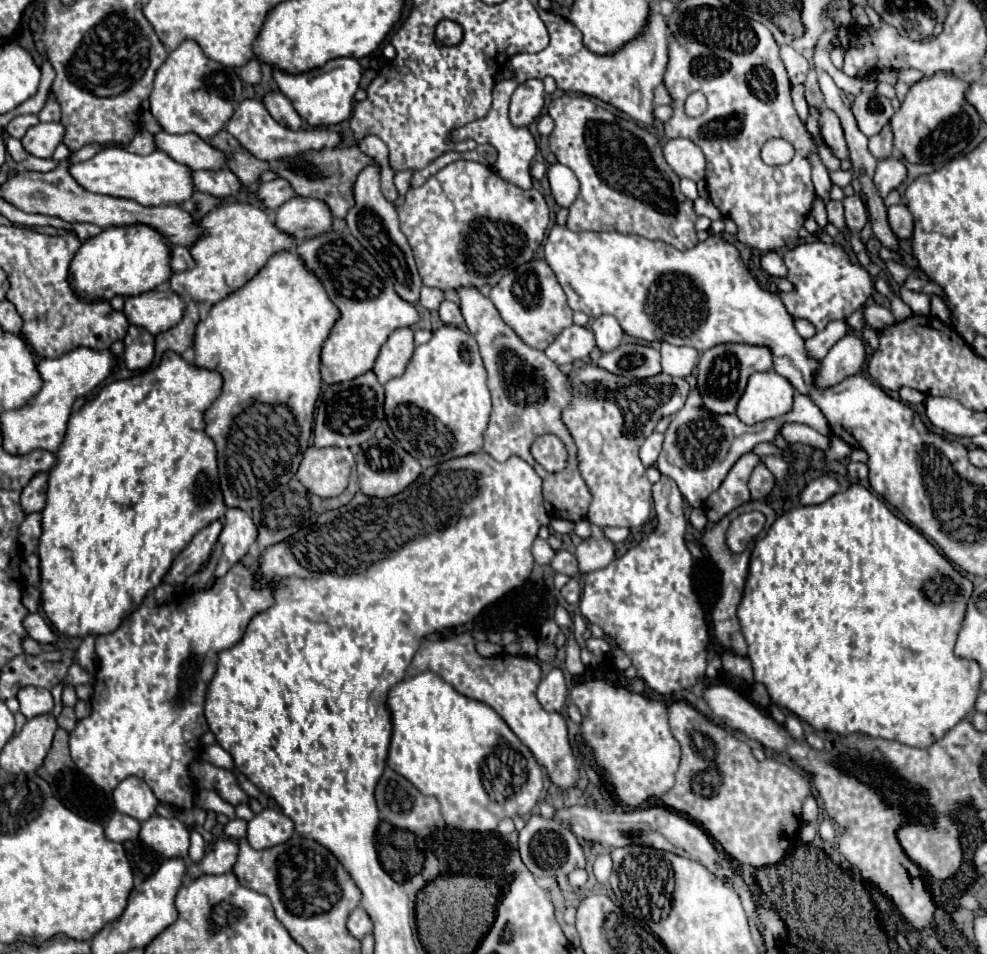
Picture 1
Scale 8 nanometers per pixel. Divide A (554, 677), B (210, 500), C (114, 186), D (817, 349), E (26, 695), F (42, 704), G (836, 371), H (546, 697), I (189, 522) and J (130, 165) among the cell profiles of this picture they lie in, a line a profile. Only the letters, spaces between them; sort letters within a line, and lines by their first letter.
A H
B I
C J
D
E F
G

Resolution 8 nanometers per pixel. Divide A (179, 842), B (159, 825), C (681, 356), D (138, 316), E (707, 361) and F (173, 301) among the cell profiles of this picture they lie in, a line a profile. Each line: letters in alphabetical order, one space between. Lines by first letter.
A B
C
D F
E

